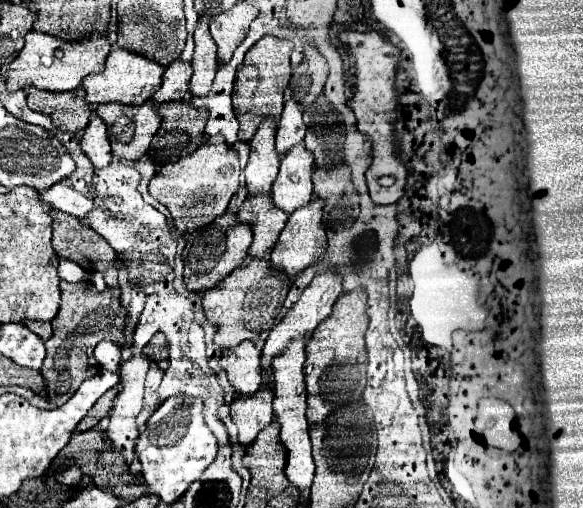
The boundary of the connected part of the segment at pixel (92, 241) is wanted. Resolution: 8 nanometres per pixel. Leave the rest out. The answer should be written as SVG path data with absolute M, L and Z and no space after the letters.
M52 210L52 218L54 218L54 236L52 236L54 252L58 256L64 256L64 258L70 258L70 260L78 262L88 272L102 272L106 284L110 288L118 288L118 266L116 266L118 256L106 244L106 240L98 232L94 232L88 224L84 224L82 220L76 220L74 216L68 216L60 210Z

